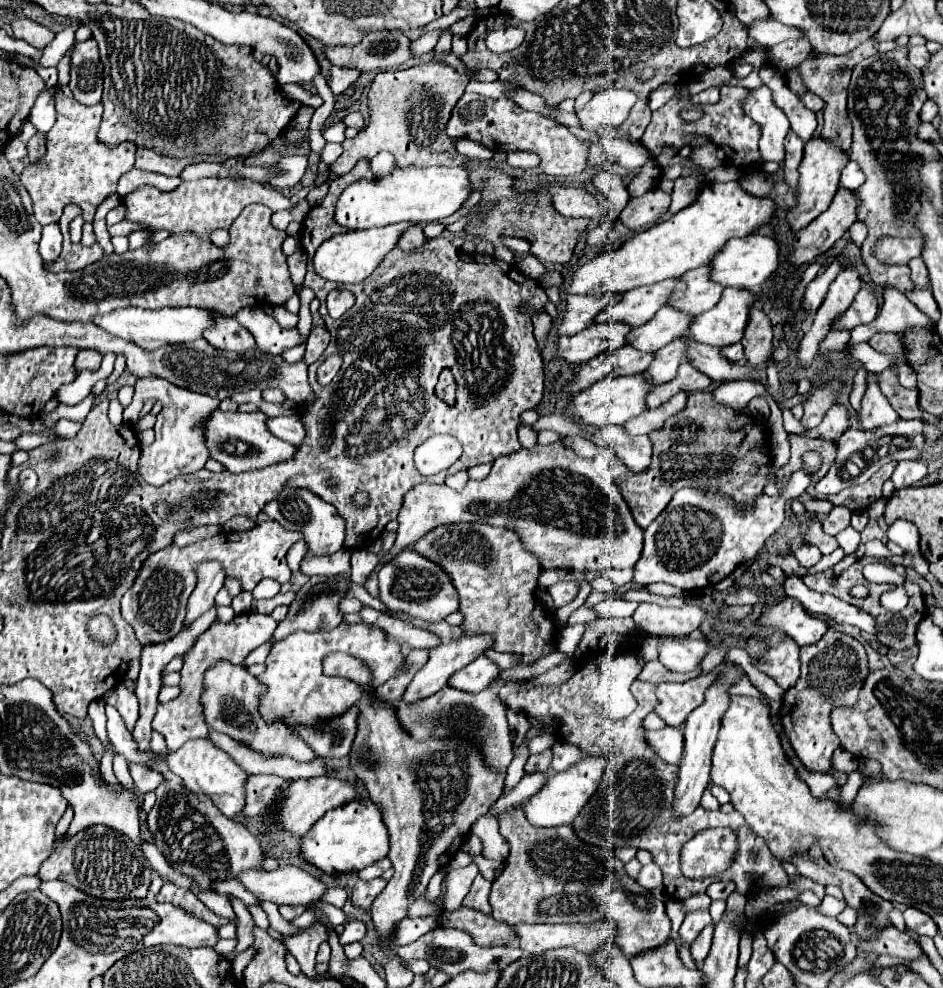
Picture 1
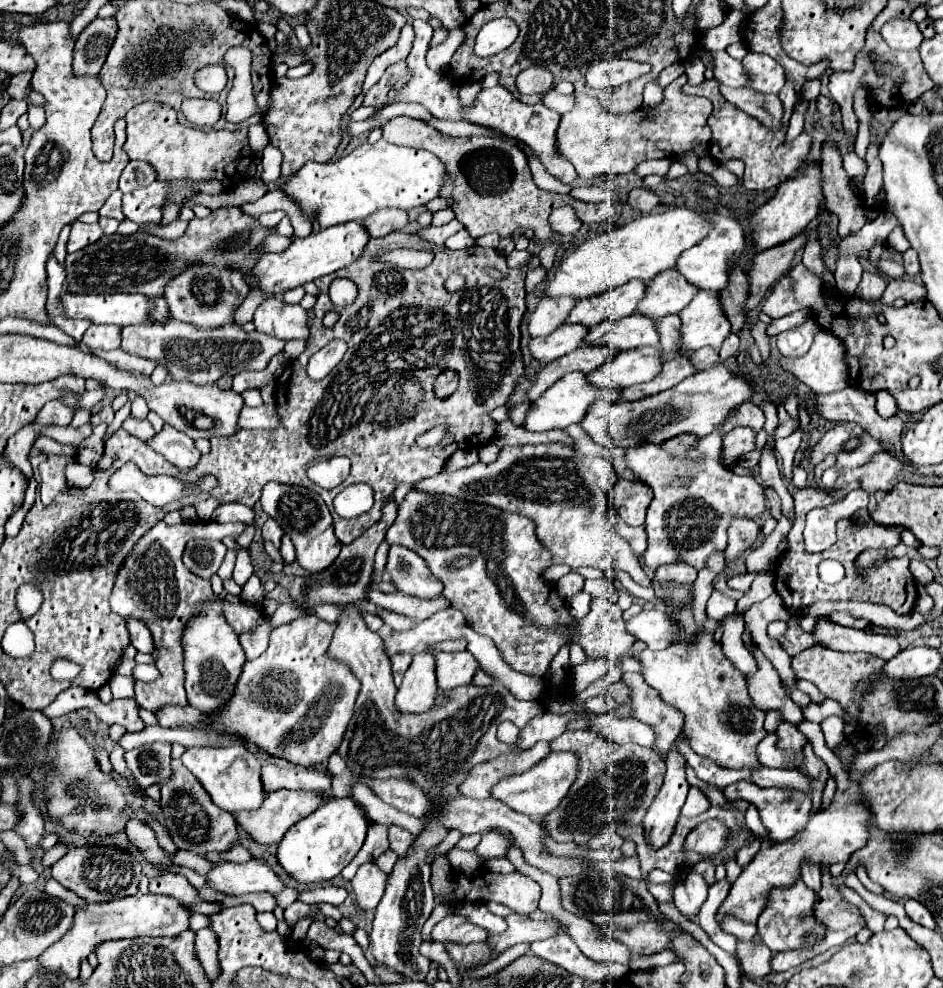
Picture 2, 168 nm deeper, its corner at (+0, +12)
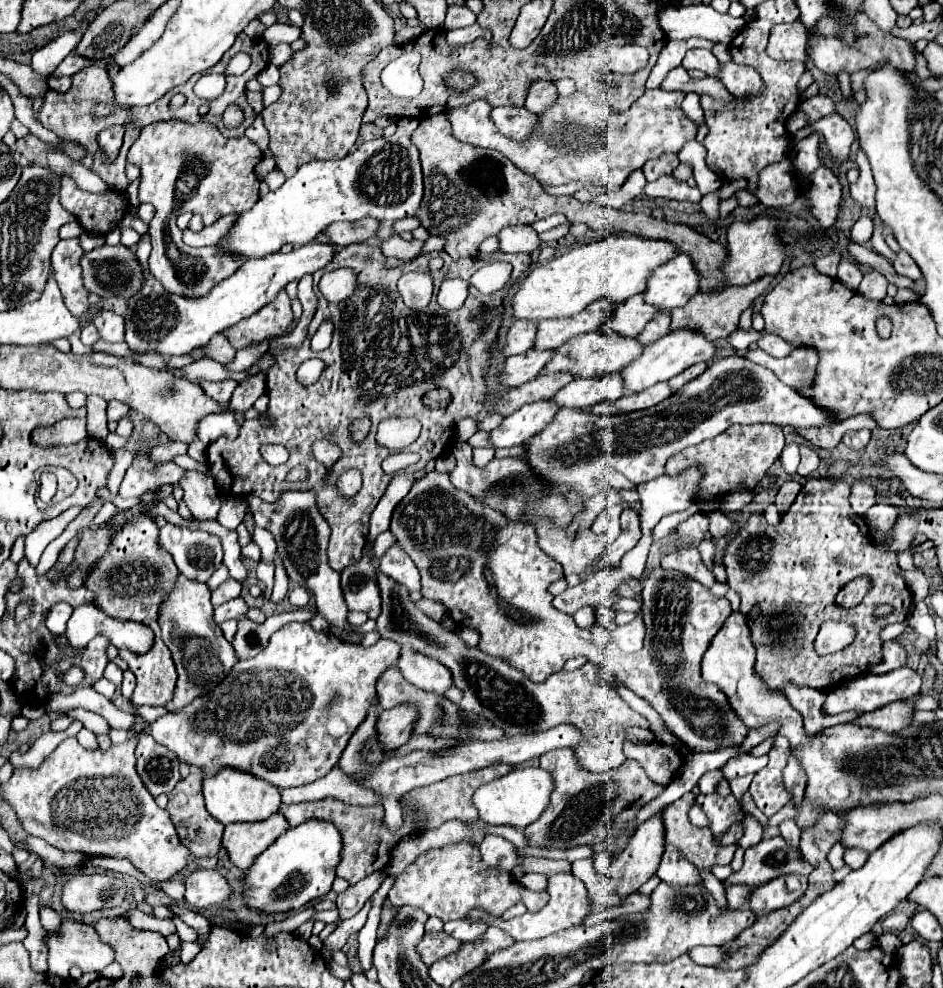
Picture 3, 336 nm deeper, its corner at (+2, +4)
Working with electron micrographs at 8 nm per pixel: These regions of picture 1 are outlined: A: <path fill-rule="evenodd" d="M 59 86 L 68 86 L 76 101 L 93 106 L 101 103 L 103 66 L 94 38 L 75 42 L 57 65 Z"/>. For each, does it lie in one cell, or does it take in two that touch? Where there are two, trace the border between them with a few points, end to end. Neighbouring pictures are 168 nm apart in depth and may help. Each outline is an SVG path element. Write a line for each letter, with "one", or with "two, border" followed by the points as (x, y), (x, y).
A: two, border (71, 50), (68, 58), (68, 85)

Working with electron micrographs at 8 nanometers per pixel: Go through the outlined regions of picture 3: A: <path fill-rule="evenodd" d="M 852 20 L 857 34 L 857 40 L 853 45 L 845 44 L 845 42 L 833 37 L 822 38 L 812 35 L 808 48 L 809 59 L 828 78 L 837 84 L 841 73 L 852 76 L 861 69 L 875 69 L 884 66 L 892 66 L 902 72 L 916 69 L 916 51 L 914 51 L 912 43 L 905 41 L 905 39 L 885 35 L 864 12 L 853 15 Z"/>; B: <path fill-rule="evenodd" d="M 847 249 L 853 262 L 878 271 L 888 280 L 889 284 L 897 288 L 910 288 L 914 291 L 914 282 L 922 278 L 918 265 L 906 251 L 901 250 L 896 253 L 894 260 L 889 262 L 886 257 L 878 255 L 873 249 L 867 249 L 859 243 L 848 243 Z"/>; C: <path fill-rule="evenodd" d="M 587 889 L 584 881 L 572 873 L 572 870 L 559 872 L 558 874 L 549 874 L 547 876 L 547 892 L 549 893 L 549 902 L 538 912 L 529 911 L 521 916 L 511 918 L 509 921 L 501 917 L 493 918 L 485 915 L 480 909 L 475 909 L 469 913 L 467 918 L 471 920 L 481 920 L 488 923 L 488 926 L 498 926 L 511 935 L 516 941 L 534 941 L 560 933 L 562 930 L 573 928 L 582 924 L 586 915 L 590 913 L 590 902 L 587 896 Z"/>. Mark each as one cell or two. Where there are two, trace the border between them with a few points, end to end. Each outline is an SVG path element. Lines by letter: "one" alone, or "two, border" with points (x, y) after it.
A: one
B: two, border (891, 262), (891, 266), (897, 272), (913, 282)
C: one

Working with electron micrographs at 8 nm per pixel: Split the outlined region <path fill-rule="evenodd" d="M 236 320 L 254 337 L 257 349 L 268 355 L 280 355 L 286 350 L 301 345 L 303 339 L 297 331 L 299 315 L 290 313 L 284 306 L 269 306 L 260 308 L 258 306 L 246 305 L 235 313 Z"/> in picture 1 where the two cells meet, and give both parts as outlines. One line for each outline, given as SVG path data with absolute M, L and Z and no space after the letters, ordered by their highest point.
M246 305L235 313L236 320L254 337L257 349L268 355L280 355L286 350L301 345L303 339L297 331L284 329L272 315L258 306Z
M269 306L263 308L263 311L272 315L284 329L293 329L293 327L297 327L299 323L299 315L290 313L284 306Z

